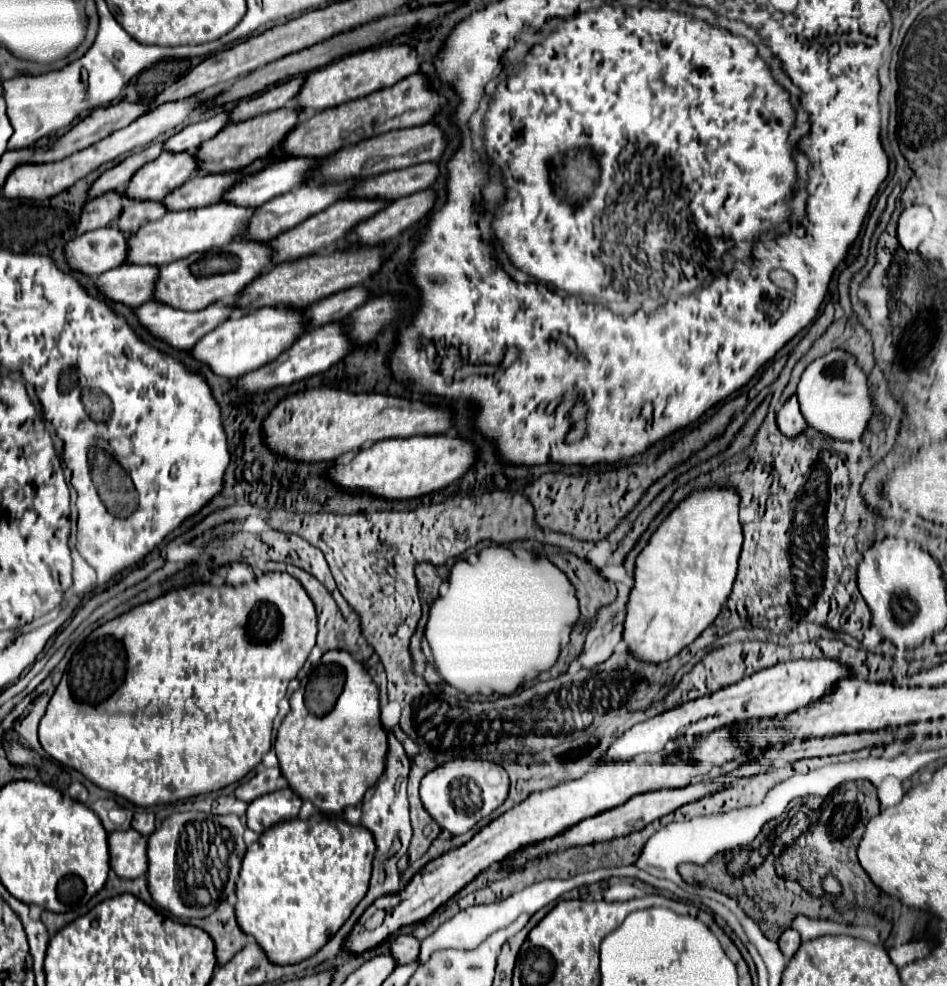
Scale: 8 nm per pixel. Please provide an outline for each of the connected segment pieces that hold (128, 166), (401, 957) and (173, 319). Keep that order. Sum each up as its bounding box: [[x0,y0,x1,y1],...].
[[87,143,161,199],[391,935,421,965],[135,301,235,351]]

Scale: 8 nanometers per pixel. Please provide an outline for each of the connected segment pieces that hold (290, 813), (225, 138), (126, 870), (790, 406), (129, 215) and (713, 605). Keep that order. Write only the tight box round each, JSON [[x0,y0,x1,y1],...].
[[247,789,301,833],[195,107,297,173],[109,829,147,879],[777,397,809,437],[117,201,167,235],[623,489,743,665]]

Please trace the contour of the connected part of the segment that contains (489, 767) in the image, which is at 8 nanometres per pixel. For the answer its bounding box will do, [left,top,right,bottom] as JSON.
[421,759,509,835]

